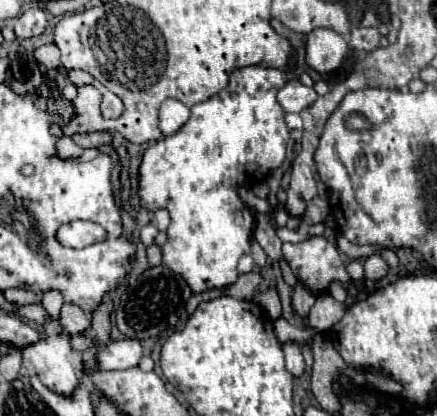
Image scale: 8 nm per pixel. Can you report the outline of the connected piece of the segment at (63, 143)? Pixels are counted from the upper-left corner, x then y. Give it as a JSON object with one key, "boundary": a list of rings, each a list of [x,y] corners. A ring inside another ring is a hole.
{"boundary":[[[62,137],[56,143],[56,155],[60,155],[60,159],[64,159],[64,157],[78,157],[82,153],[84,153],[84,149],[78,147],[70,137]]]}

